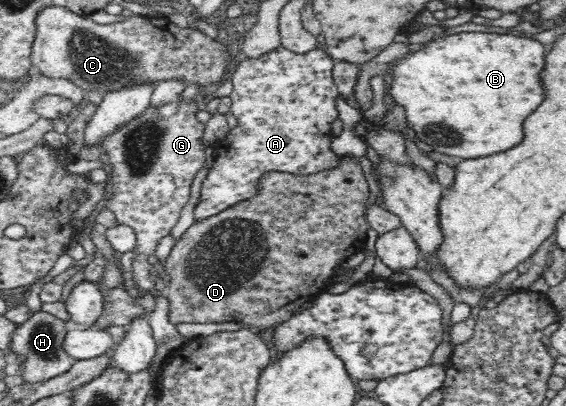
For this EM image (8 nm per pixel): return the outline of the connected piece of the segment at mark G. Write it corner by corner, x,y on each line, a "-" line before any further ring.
177,98
158,107
150,104
143,114
127,121
99,140
98,146
109,156
108,164
111,165
112,171
110,180
112,180
113,195
106,200
107,207
115,213
119,225
130,226
135,231
135,257
131,267
133,280
143,294
154,292
155,284
159,280
157,270
149,262
149,258
153,256
155,250
164,248
164,245
169,242
171,229
177,224
181,210
191,200
191,182
195,180
195,174
205,166
203,148
205,125
197,120
197,112
199,112
199,106
195,99
185,102

